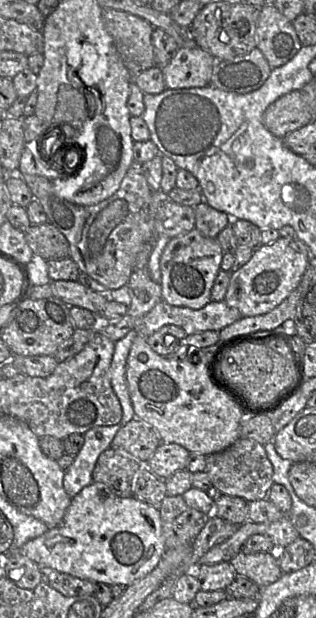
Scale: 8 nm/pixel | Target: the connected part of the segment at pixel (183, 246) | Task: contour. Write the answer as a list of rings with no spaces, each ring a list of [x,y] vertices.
[[[196,228],[183,235],[172,237],[160,257],[162,300],[173,306],[192,309],[200,309],[211,302],[211,289],[221,270],[223,255],[224,252],[216,238],[206,237]]]

